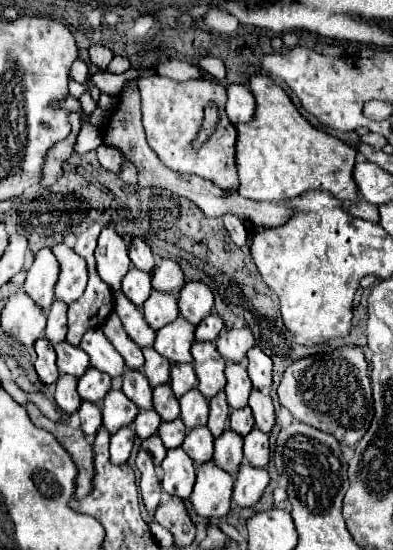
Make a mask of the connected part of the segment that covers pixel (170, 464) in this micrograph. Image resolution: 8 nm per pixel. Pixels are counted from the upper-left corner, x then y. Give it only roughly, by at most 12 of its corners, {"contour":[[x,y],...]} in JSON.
{"contour":[[181,448],[161,462],[163,490],[183,500],[195,482],[195,464]]}

